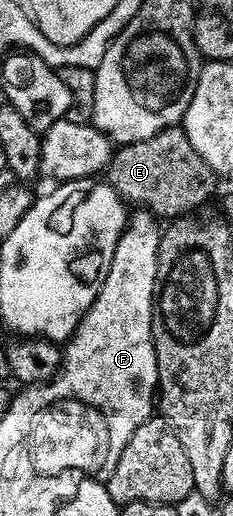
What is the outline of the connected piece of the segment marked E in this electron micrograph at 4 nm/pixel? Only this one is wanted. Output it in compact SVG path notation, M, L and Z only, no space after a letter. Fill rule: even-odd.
M170 126L157 132L157 136L149 136L149 140L119 146L111 155L105 181L117 191L124 203L149 210L156 219L174 220L194 211L191 210L194 206L210 198L217 175L205 160L201 160L201 156L197 156L193 144L189 144L187 131L179 126Z

